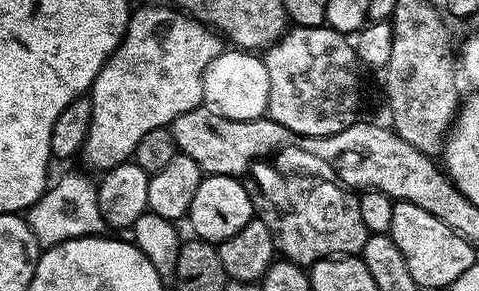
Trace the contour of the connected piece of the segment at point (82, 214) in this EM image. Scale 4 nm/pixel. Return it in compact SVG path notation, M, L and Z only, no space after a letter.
M78 172L60 177L55 184L53 181L47 187L46 193L28 209L24 219L43 249L81 236L100 236L108 228L104 214L100 214L97 183Z

